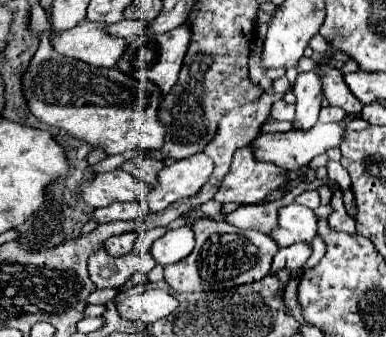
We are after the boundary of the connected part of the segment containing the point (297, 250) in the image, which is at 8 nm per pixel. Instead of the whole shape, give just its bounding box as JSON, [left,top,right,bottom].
[271,242,311,274]

